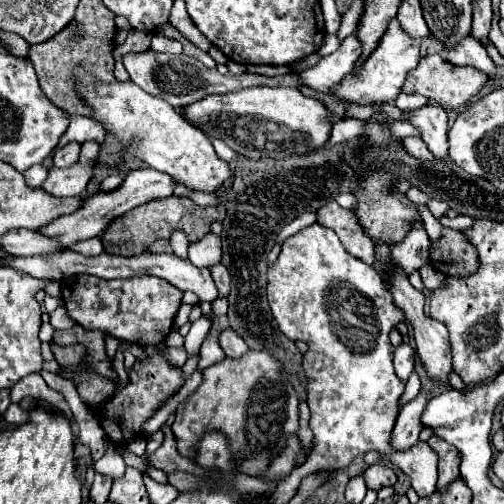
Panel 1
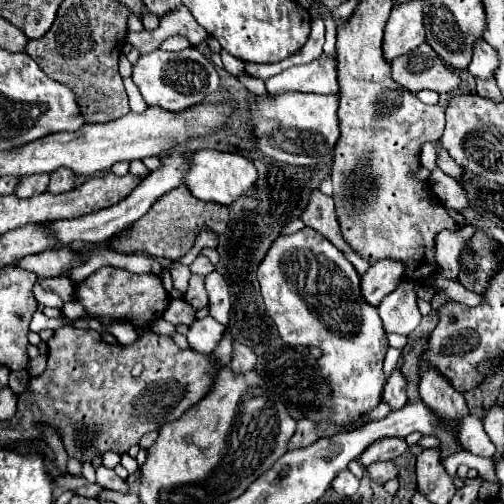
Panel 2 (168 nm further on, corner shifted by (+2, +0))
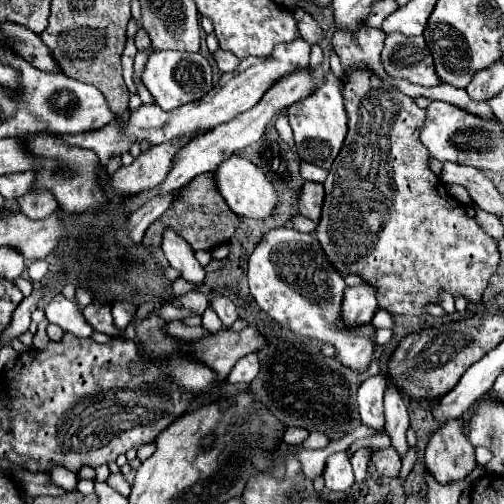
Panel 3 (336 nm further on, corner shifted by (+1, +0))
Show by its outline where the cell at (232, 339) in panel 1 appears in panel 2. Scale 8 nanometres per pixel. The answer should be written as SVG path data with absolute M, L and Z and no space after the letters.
M235 344L235 352L233 352L233 360L229 364L229 368L237 374L243 374L247 370L253 370L257 362L257 356L253 354L251 348L243 346L243 344Z

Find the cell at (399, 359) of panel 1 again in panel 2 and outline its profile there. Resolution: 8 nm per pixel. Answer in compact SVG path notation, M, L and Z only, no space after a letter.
M393 370L391 378L387 380L385 388L383 388L383 402L389 404L391 410L403 408L407 404L407 394L405 394L405 378L399 370Z

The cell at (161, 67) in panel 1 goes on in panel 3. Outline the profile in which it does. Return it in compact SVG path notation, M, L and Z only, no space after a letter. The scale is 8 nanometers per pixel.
M154 50L144 66L142 82L150 90L154 102L162 110L174 110L182 104L196 102L202 98L202 80L204 80L204 96L212 90L212 68L210 62L200 52L176 52L176 50Z

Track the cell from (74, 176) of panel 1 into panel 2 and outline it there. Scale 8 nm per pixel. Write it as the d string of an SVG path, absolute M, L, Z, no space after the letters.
M33 174L33 176L23 176L21 184L17 184L17 196L19 198L31 198L35 194L43 194L49 184L49 174Z

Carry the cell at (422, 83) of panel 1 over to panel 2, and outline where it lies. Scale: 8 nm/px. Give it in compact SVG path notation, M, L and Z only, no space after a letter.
M421 44L413 52L397 56L397 60L391 62L391 76L413 94L419 90L451 92L461 82L457 72L447 68L429 44Z

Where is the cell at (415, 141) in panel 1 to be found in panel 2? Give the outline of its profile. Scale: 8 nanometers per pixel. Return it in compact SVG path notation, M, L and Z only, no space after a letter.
M435 170L435 172L431 172L429 182L431 182L431 186L433 186L433 192L439 196L441 204L443 204L445 208L453 208L453 210L457 210L457 212L469 208L469 200L467 200L467 196L465 196L461 184L459 184L457 180L453 180L451 176L443 174L441 170Z

